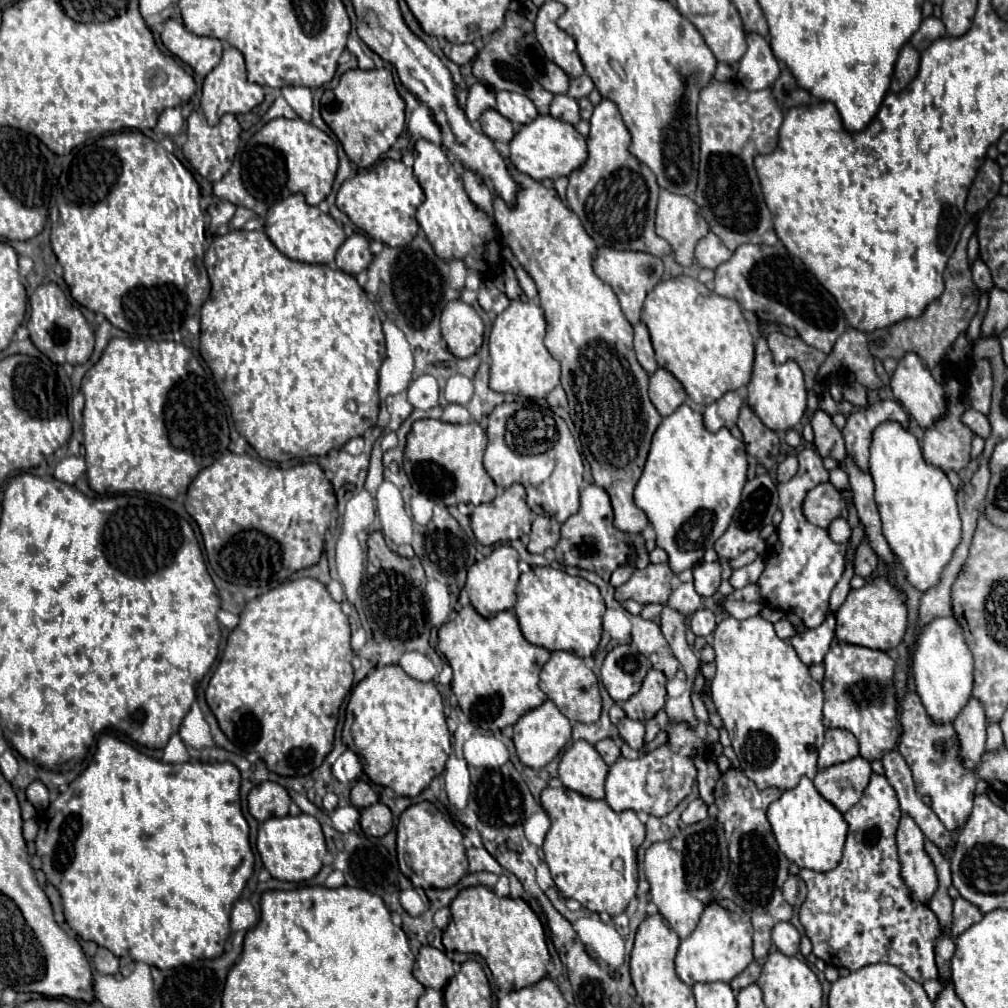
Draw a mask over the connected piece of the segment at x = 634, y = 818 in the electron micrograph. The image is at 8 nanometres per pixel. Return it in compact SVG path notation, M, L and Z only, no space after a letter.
M545 787L541 793L541 805L551 821L543 843L543 853L561 895L577 899L585 909L595 913L607 911L611 917L623 913L637 891L637 849L646 835L645 825L639 820L638 814L635 811L615 813L605 799L589 799L567 787Z

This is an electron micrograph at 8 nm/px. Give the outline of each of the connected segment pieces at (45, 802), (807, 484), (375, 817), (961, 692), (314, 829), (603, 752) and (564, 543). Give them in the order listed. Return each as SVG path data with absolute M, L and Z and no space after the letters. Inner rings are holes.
M33 781L27 787L27 799L37 809L37 813L49 807L49 791L47 791L47 787L41 781Z
M803 449L799 453L797 475L777 485L783 521L777 527L779 539L765 559L765 569L759 577L763 601L769 607L781 609L785 613L795 613L809 629L821 625L829 615L829 595L839 583L847 563L847 545L833 543L827 529L811 525L803 515L803 501L807 491L825 481L829 481L829 471L823 467L821 455L815 449Z
M375 803L369 809L361 811L361 829L365 835L383 837L391 831L391 827L393 827L393 817L387 805Z
M935 617L921 627L913 653L913 679L919 697L935 723L951 723L965 707L973 687L973 655L955 617Z
M297 815L297 817L273 817L267 819L265 823L259 825L259 835L257 835L257 851L261 855L261 861L265 869L281 881L307 881L315 877L323 865L323 857L327 853L325 847L325 837L321 831L321 825L315 817L311 815Z
M603 739L603 741L599 741L597 745L595 745L595 749L599 751L599 755L605 759L605 763L607 765L611 765L611 763L615 763L617 761L617 757L621 755L621 751L619 751L619 747L615 745L615 741L613 739Z
M587 485L581 489L581 505L575 515L571 515L561 525L561 539L555 545L557 561L567 567L579 567L597 573L603 581L609 581L611 573L627 563L629 555L633 551L631 537L619 529L613 527L613 509L611 501L605 489L597 485Z

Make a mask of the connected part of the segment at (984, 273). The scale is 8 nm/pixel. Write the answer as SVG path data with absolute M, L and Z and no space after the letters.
M977 259L977 261L971 265L971 269L973 269L973 281L975 281L975 285L977 285L979 289L987 291L987 289L991 289L991 287L993 287L989 267L987 267L981 259Z

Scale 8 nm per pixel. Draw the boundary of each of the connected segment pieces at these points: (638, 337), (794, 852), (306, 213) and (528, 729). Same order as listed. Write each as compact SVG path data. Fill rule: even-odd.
M639 321L639 323L633 325L633 331L635 331L635 353L637 353L637 359L639 359L641 367L651 375L657 369L657 361L655 361L655 353L653 353L653 345L651 345L651 339L649 339L647 325Z
M803 777L797 787L783 791L783 795L769 805L767 819L771 823L779 849L791 863L799 865L801 869L805 867L825 873L841 861L841 851L849 829L847 821L843 819L843 813L839 809L835 809L827 799L819 795L809 777Z
M301 193L289 195L287 199L275 203L267 211L265 233L275 243L275 247L283 255L287 255L289 259L303 261L303 263L319 263L319 265L329 265L335 259L337 249L345 241L343 227L337 225L331 215L321 213L313 205L307 205L307 201L305 201L305 197Z
M545 701L543 705L523 713L519 721L513 725L513 743L517 749L517 757L525 767L531 769L543 769L551 759L557 757L557 753L567 745L571 739L571 723L569 719L553 705L553 701Z

